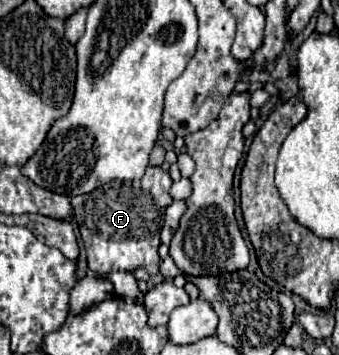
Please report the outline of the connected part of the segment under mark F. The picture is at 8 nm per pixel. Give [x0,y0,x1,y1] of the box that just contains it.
[71,167,173,275]

